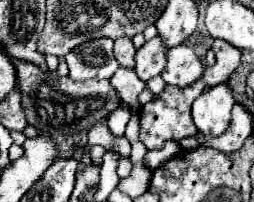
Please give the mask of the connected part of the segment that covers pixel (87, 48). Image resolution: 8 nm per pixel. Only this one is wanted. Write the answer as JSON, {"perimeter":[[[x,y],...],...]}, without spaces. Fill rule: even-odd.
{"perimeter":[[[92,39],[74,47],[64,59],[68,63],[68,77],[74,81],[110,79],[120,67],[112,53],[112,39]]]}

